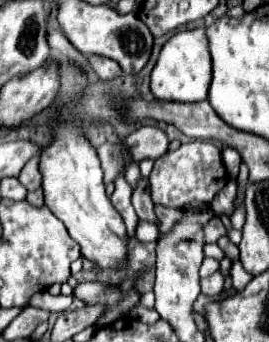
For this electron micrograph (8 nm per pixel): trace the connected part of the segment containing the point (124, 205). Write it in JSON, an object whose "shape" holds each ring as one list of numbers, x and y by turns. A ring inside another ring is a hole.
{"shape":[[119,175,119,179,115,179,115,193,111,197,111,203,117,209,117,213,123,217,123,223,127,227,127,237,133,239,139,219,137,219,137,213,131,205,131,187,125,181,125,175]]}

